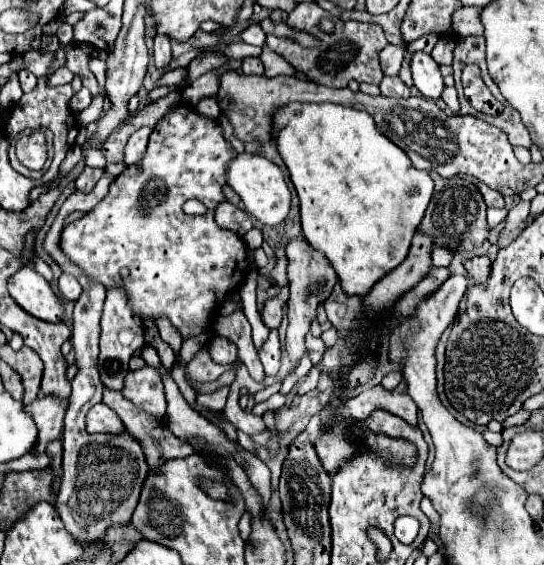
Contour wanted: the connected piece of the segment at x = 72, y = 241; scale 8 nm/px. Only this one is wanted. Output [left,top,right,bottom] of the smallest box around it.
[63,104,249,338]

